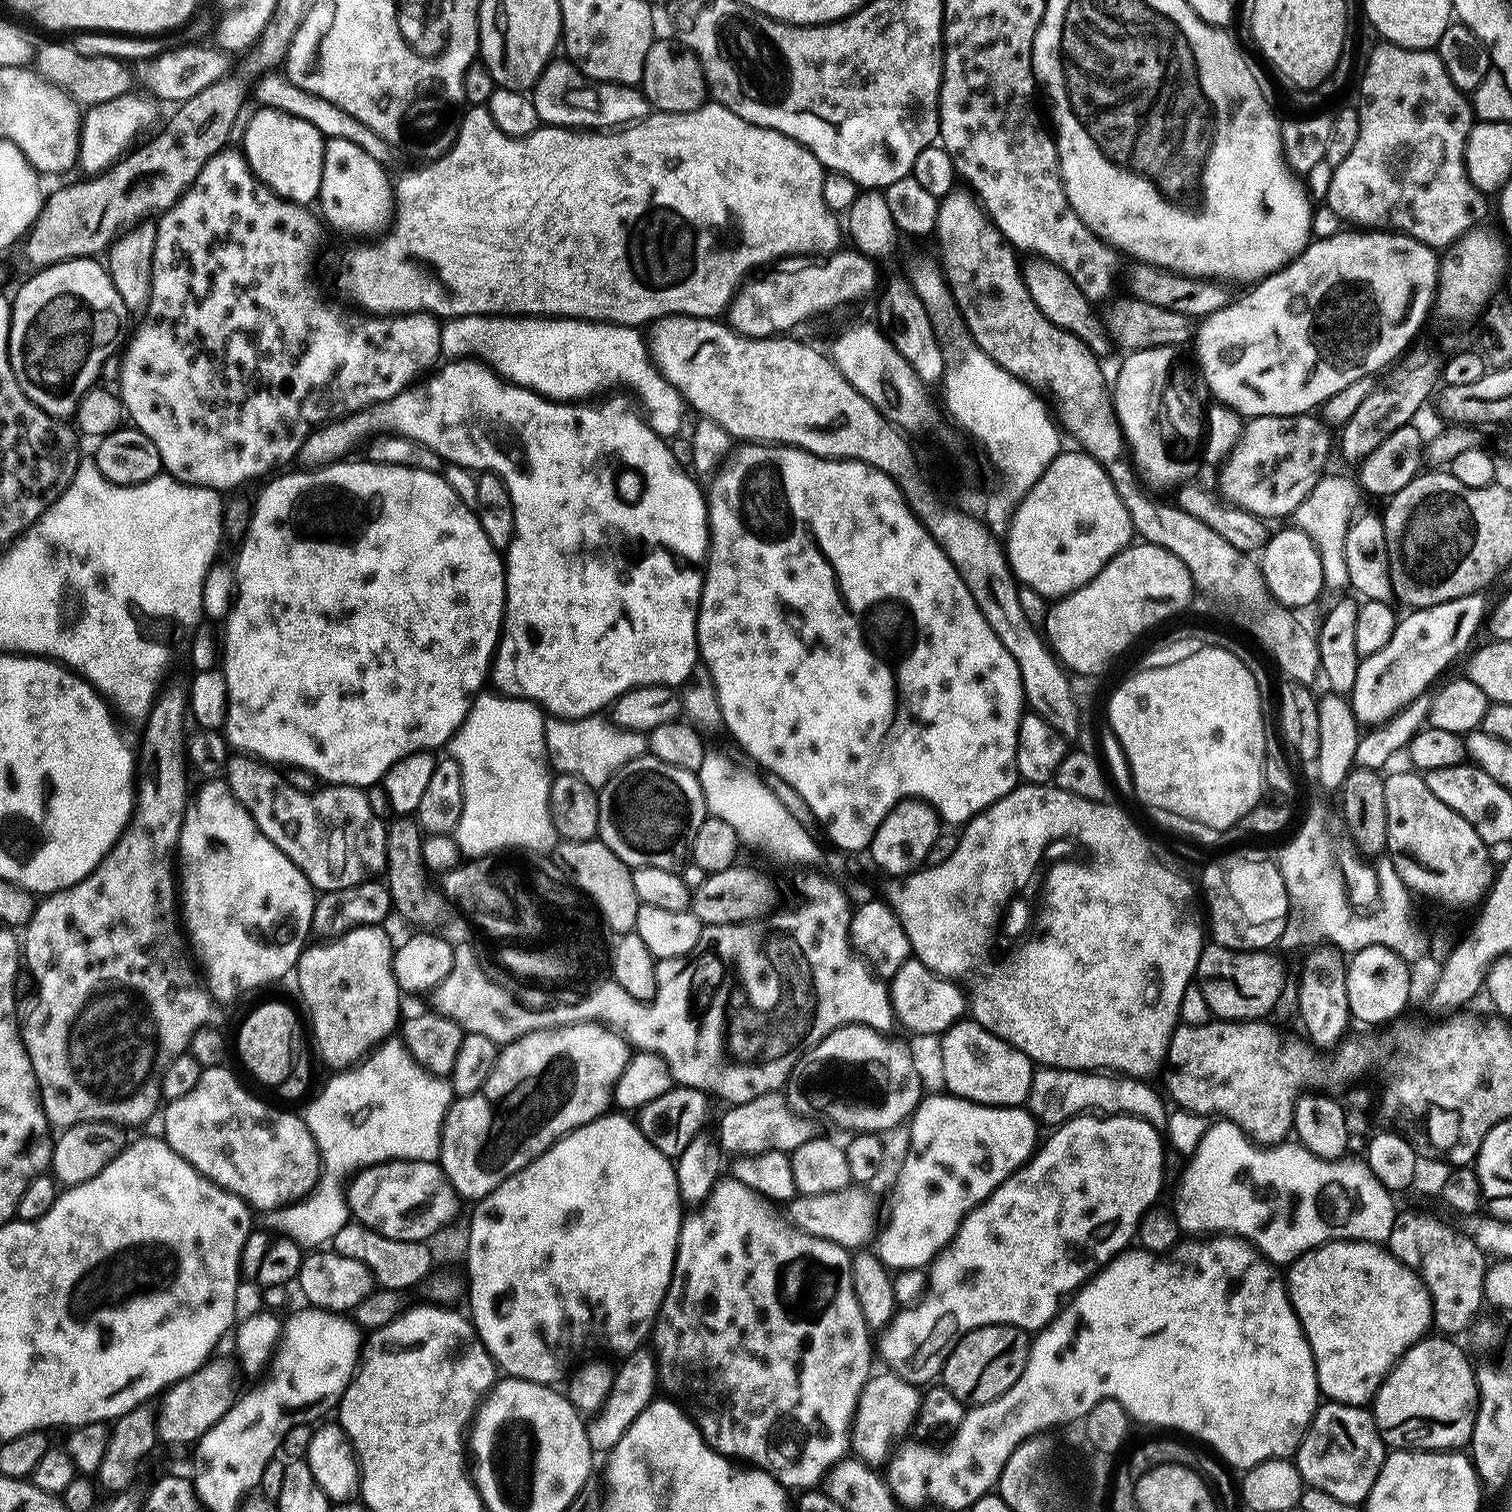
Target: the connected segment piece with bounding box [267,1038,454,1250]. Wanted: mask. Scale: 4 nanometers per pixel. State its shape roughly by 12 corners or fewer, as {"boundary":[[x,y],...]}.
{"boundary":[[403,1039],[307,1101],[320,1179],[267,1227],[304,1250],[349,1223],[344,1176],[439,1161],[451,1083]]}

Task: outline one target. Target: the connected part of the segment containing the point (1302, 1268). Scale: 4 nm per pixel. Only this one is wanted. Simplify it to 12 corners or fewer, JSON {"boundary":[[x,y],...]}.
{"boundary":[[1330,1240],[1288,1299],[1329,1401],[1364,1406],[1433,1327],[1387,1247]]}

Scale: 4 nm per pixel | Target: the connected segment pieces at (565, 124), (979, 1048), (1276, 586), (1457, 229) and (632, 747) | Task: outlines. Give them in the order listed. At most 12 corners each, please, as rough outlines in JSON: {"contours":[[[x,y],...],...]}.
{"contours":[[[567,58],[530,95],[538,118],[619,130],[650,115],[639,87],[590,80]],[[971,1018],[941,1039],[944,1087],[1023,1105],[1033,1061]],[[1300,527],[1259,553],[1265,589],[1285,609],[1325,591],[1322,558]],[[1432,50],[1368,56],[1326,204],[1444,250],[1484,216]],[[593,714],[544,722],[557,773],[597,790],[648,752],[645,733]]]}

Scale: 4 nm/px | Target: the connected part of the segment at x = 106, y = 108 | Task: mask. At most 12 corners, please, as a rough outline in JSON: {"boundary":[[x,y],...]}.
{"boundary":[[128,92],[83,113],[78,168],[111,168],[147,130],[152,104]]}

